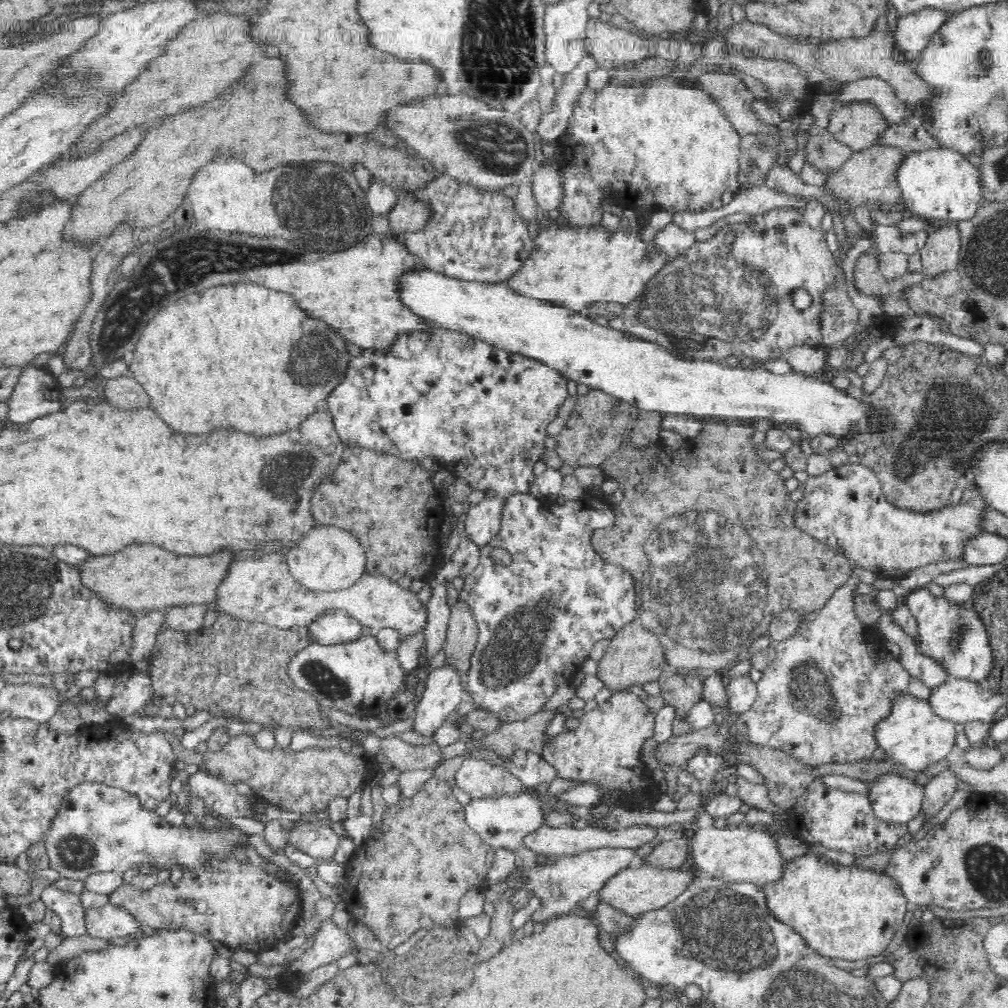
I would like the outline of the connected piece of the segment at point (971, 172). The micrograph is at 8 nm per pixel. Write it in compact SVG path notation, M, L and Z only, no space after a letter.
M939 146L907 153L898 168L898 183L902 189L902 205L931 224L970 220L984 200L979 166L974 166L964 154L952 148Z

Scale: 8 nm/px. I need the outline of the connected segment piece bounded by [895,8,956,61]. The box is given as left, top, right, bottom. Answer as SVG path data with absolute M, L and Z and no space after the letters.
M922 8L900 17L895 29L895 46L904 49L909 61L918 61L921 51L932 44L954 14L938 8Z

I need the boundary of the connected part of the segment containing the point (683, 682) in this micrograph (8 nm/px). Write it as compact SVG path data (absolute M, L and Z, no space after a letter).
M668 668L661 672L658 682L664 704L674 707L678 720L687 719L692 706L703 700L705 680L700 680L696 676L681 675Z

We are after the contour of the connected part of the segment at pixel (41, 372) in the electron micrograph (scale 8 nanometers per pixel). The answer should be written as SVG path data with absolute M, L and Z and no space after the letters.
M24 365L21 367L20 376L11 392L11 397L6 400L9 406L9 423L23 425L28 421L58 411L60 409L60 391L58 377L46 366Z

